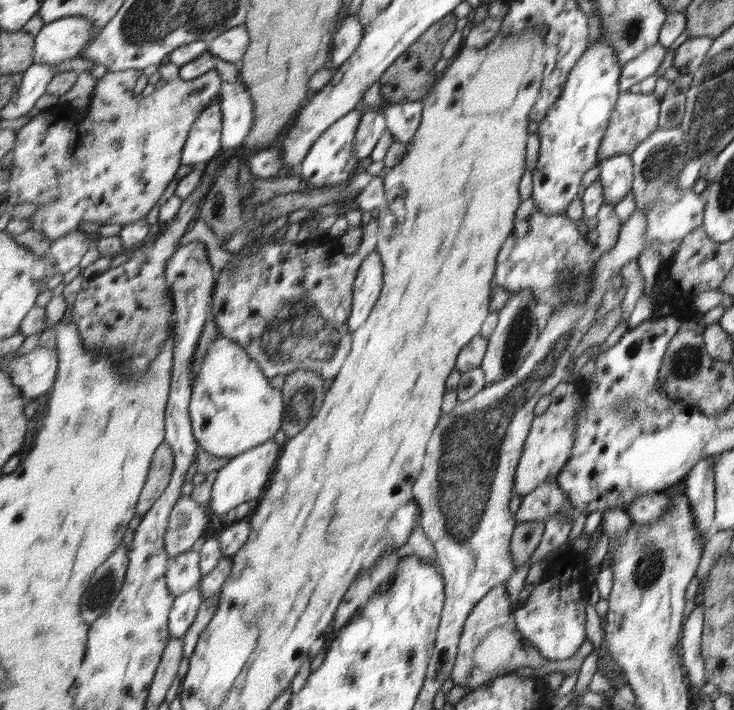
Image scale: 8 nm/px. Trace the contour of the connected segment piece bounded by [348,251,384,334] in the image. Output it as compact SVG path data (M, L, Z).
M371 252L364 258L353 284L352 308L348 328L355 330L368 318L383 287L383 262L381 256Z

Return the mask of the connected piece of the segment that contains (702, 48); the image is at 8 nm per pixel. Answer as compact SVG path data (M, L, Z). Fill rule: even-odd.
M709 36L688 37L683 44L675 50L673 66L681 74L693 73L698 70L701 62L705 59L708 49L714 42Z

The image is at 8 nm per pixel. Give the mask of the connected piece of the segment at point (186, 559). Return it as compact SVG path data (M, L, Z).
M189 551L168 559L165 574L165 584L174 596L182 595L199 584L203 578L202 569L199 567L199 552Z

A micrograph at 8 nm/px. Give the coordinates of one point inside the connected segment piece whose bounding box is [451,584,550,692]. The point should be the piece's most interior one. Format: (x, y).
(489, 646)

